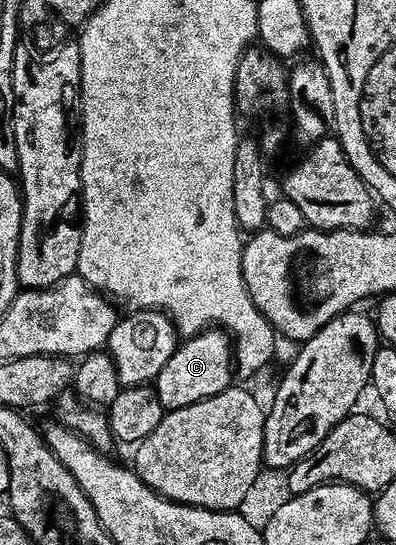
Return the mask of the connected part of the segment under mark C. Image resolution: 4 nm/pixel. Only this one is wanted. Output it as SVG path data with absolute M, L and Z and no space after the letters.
M215 326L198 332L195 336L185 337L172 358L164 362L164 370L160 370L152 387L156 390L163 409L183 408L192 406L192 402L212 398L231 387L230 372L232 376L232 340L223 329Z

